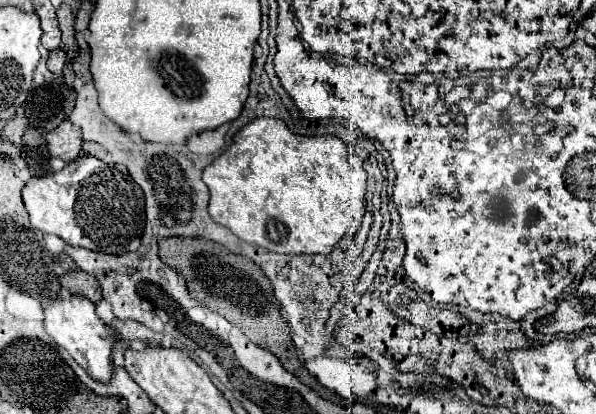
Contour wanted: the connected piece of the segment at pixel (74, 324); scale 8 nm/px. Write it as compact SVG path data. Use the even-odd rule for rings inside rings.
M58 296L50 300L48 306L44 306L44 328L46 332L64 348L70 352L70 356L84 368L88 374L96 380L106 382L112 372L112 346L116 342L116 334L112 328L108 328L96 314L94 304L88 298L70 296L68 300Z

